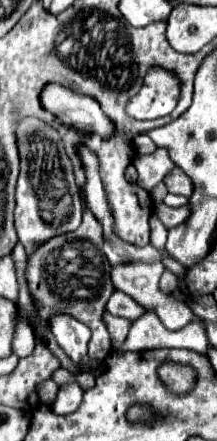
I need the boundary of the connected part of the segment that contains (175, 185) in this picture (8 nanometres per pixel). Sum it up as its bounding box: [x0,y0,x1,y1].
[164,167,194,197]

